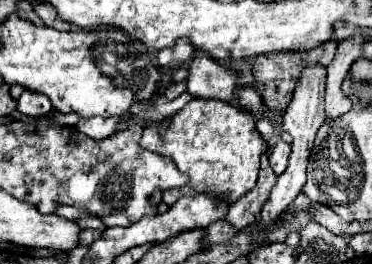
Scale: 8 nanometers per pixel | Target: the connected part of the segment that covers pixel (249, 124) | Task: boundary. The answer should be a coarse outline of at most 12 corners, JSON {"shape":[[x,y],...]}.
{"shape":[[214,99],[190,101],[164,137],[140,147],[190,177],[164,191],[228,195],[256,185],[264,141],[254,115]]}

